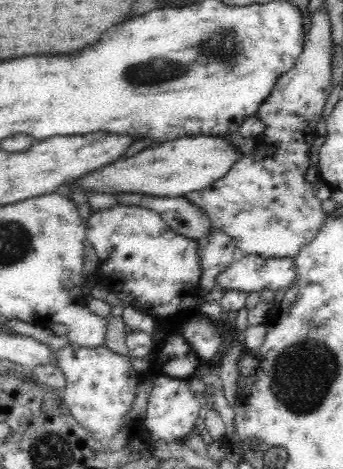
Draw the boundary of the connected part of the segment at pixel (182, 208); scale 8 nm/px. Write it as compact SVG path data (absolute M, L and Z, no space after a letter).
M113 194L122 205L148 208L157 212L172 231L198 240L212 232L206 212L183 197L147 196L146 194Z

